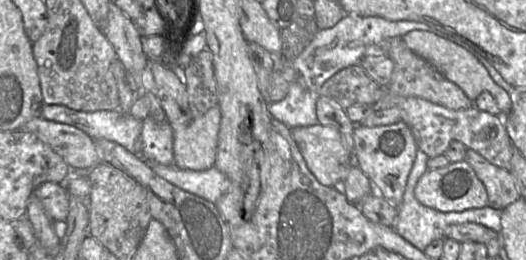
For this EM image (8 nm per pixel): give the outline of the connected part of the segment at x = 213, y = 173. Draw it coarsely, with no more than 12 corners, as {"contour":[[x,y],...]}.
{"contour":[[146,162],[168,182],[212,203],[231,185],[214,166],[205,171]]}

